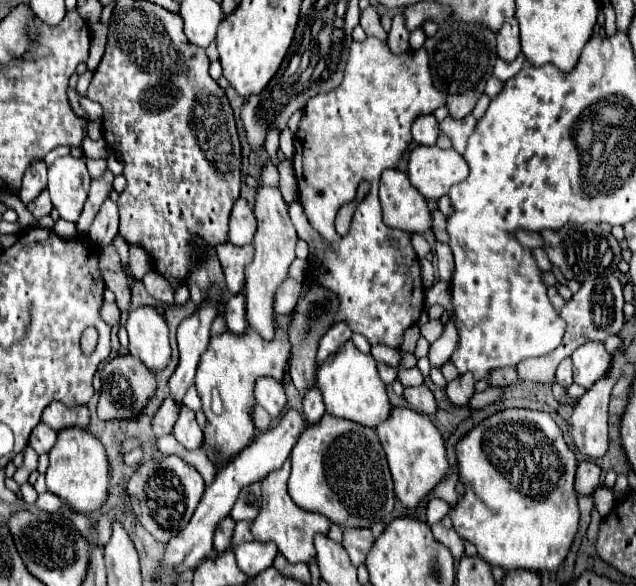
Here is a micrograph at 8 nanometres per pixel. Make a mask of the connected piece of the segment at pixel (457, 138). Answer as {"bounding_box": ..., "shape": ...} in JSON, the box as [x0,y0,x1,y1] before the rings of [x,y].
{"bounding_box":[440,114,476,154],"shape":[[[472,114],[468,118],[462,118],[462,120],[444,118],[440,122],[440,130],[454,142],[454,150],[458,154],[466,152],[466,144],[468,144],[470,134],[474,132],[474,128],[476,128],[476,118]]]}

